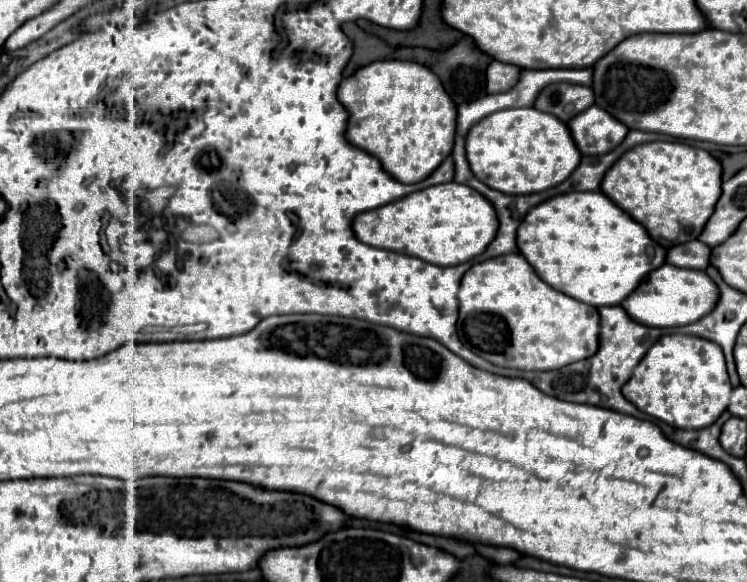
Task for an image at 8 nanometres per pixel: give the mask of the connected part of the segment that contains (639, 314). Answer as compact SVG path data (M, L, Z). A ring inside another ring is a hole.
M661 265L637 289L621 303L621 307L633 317L633 321L641 321L641 325L649 327L681 327L693 321L699 321L713 309L717 303L717 285L705 275L705 271L679 269L673 265Z

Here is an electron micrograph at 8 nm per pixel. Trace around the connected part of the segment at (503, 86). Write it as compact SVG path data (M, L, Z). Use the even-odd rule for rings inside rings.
M493 61L485 73L487 77L487 93L503 93L503 91L509 91L515 83L517 83L517 77L519 77L521 69L515 67L515 65L507 65L507 63L499 63L499 61Z

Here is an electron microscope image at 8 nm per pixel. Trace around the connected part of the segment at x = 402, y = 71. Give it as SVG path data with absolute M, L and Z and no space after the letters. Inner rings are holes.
M373 61L343 79L337 99L349 113L345 139L377 157L399 183L419 183L451 155L457 109L439 77L413 61Z

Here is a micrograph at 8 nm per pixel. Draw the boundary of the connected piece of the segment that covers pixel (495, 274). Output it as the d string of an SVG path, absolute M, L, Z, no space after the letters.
M511 253L475 263L463 275L457 335L463 345L493 365L549 371L597 352L599 313L549 287L521 253Z

